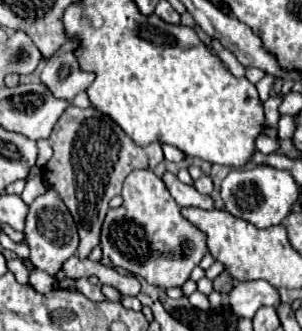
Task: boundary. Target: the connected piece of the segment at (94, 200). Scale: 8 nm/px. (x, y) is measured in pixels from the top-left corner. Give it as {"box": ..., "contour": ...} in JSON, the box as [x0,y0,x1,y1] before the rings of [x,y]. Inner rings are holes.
{"box":[43,106,161,258],"contour":[[[69,106],[69,110],[65,110],[61,116],[61,122],[57,122],[53,128],[49,144],[53,148],[53,158],[45,164],[43,178],[69,208],[81,238],[77,254],[79,258],[87,258],[89,252],[99,246],[99,232],[105,214],[109,212],[109,200],[121,194],[123,180],[131,170],[153,170],[157,164],[161,164],[161,144],[153,142],[153,146],[137,146],[109,116],[101,114],[93,106]]]}

